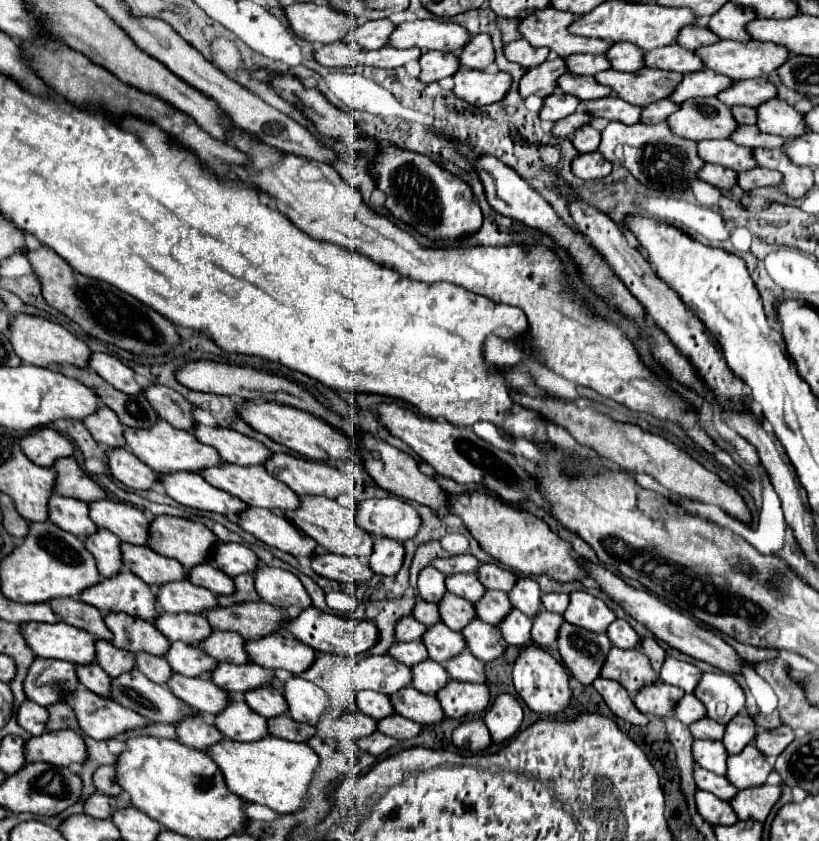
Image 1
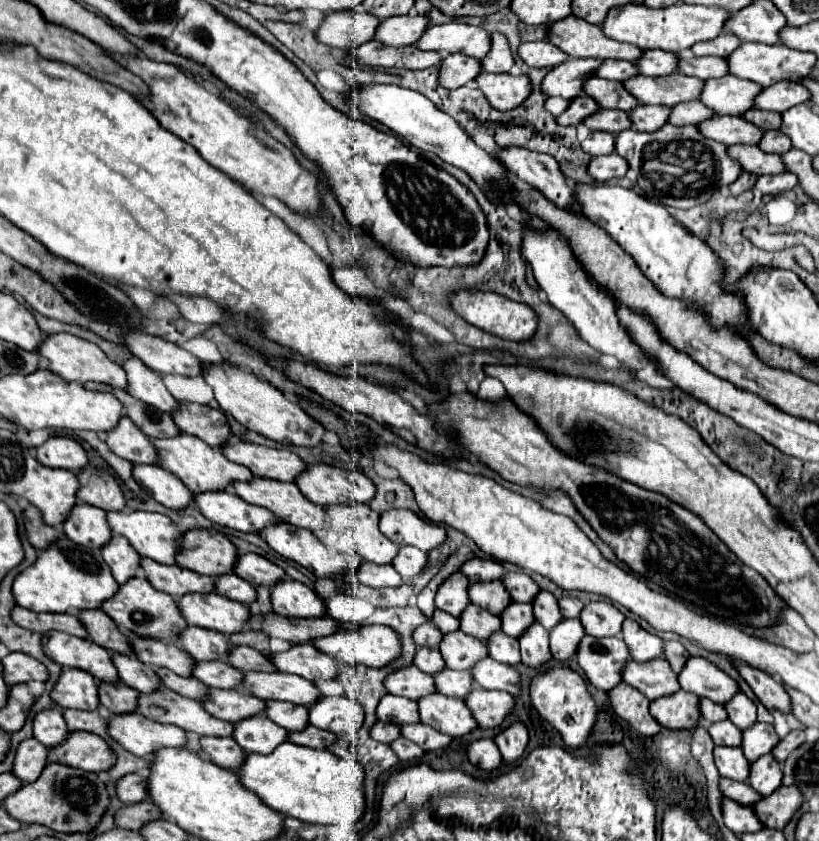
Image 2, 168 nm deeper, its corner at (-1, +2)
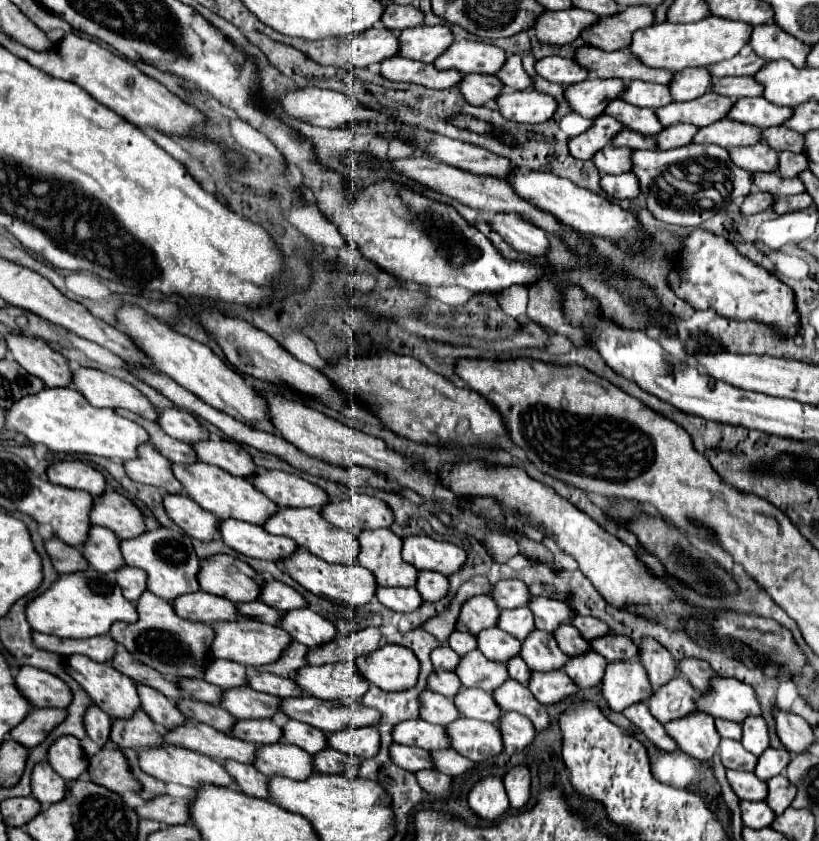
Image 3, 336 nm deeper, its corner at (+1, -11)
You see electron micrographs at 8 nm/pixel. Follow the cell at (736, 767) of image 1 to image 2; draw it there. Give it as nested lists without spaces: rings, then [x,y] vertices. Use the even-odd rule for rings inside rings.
[[[766,755],[766,757],[760,757],[758,761],[754,761],[750,771],[752,773],[750,773],[748,783],[764,797],[774,793],[774,789],[778,789],[782,785],[782,767],[772,755]]]

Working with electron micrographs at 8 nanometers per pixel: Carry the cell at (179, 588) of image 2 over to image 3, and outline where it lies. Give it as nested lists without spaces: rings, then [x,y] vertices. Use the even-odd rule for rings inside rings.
[[[202,590],[192,594],[182,594],[180,598],[176,598],[176,602],[172,602],[172,608],[180,618],[204,624],[234,620],[238,616],[236,606],[232,602],[214,594],[206,594]]]

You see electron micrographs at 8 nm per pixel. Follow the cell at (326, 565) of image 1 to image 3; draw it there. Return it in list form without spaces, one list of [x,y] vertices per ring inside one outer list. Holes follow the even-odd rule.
[[[384,586],[384,588],[376,590],[376,598],[386,608],[396,610],[396,612],[414,612],[422,604],[422,598],[420,598],[418,590],[412,588],[412,586],[410,588],[404,588],[404,586],[396,586],[396,588]]]

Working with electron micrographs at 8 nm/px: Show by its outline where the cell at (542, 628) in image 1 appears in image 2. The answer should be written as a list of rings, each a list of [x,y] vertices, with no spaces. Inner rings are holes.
[[[580,619],[562,621],[562,625],[558,625],[558,629],[550,631],[550,651],[552,651],[554,659],[570,661],[572,657],[576,657],[578,643],[582,641],[584,635],[586,635],[586,631],[584,631]]]

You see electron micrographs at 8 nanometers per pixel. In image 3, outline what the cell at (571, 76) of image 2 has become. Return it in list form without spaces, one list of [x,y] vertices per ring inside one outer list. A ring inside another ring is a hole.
[[[586,78],[576,86],[564,88],[564,98],[574,112],[584,118],[596,118],[604,112],[606,102],[620,98],[624,90],[624,82],[616,78]]]

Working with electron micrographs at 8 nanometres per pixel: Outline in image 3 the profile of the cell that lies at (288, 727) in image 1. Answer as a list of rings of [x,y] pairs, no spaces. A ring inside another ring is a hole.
[[[324,748],[324,752],[314,754],[312,762],[314,762],[314,768],[318,772],[324,772],[324,774],[356,772],[360,766],[358,758],[352,758],[348,754],[340,754],[338,750],[332,750],[332,748]]]

